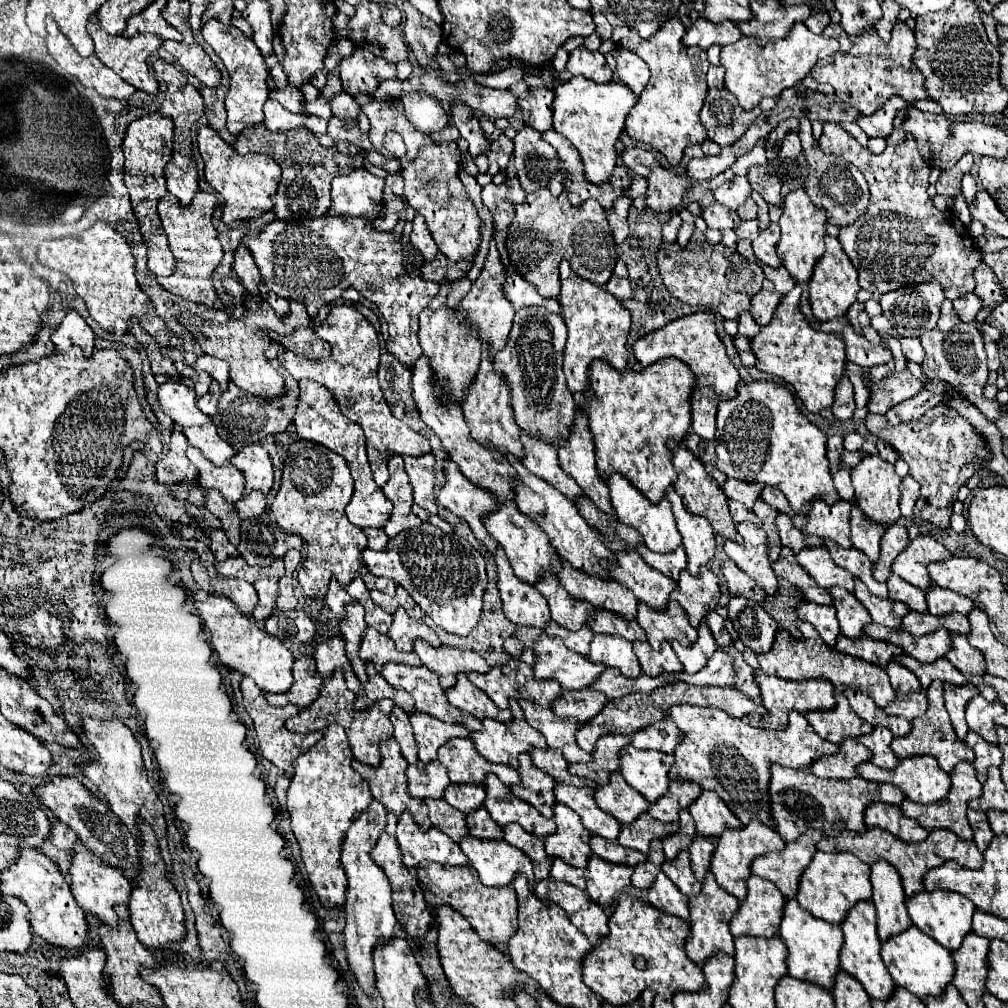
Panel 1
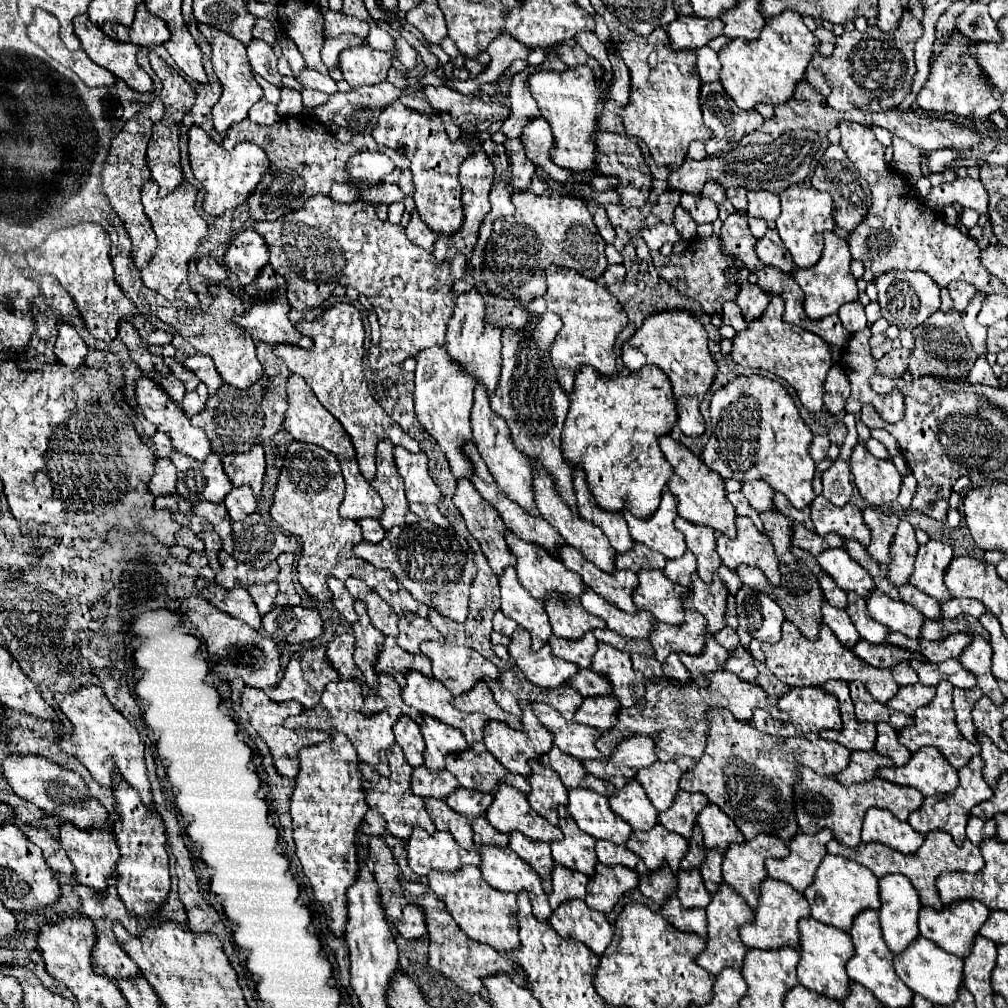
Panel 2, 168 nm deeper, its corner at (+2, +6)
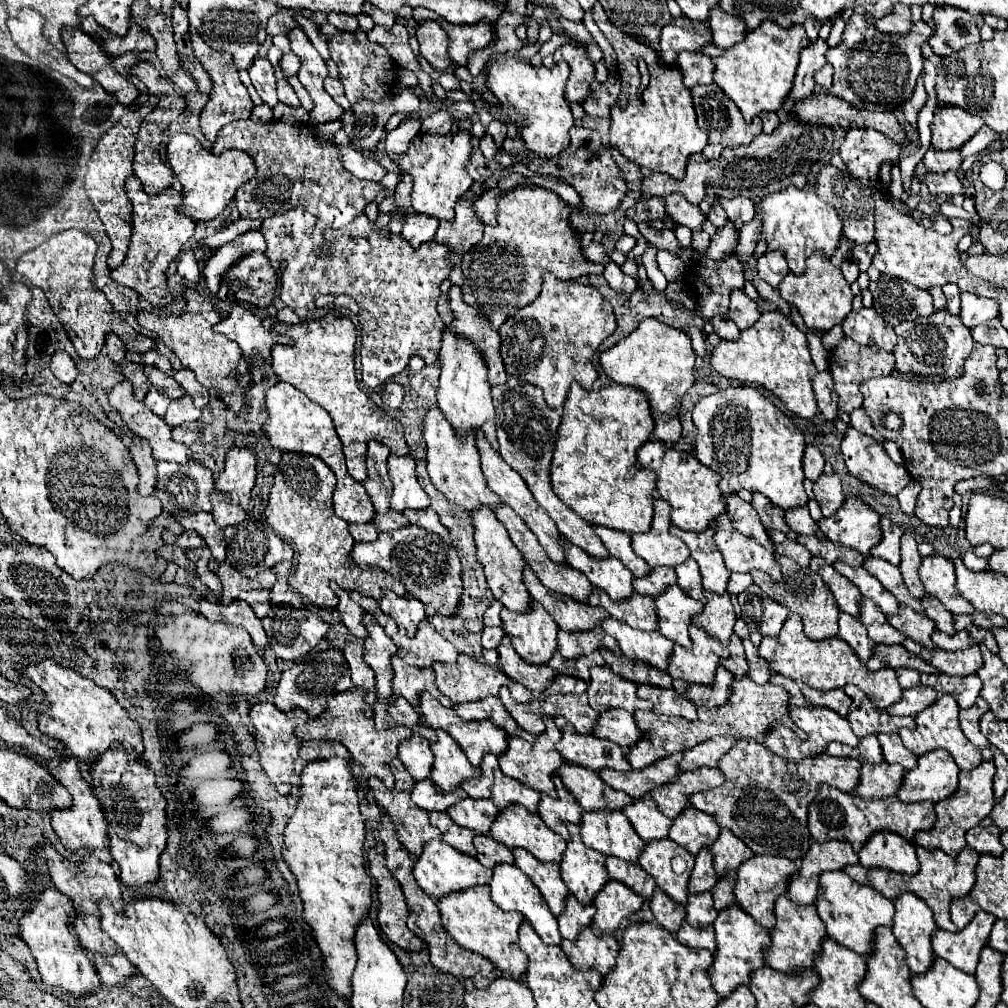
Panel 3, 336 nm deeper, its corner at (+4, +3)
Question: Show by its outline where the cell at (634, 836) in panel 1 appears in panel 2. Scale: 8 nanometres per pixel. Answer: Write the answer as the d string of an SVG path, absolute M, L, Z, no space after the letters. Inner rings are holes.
M654 826L654 830L648 832L634 832L626 846L638 854L652 872L658 872L668 862L668 868L678 874L680 860L688 852L688 840L664 826Z

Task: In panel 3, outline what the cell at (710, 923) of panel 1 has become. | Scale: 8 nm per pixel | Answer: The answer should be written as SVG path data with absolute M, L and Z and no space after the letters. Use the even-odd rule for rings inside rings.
M728 905L726 909L718 911L718 917L712 925L716 931L716 953L714 953L714 963L708 969L708 975L718 997L726 997L738 985L748 985L750 971L764 967L762 949L770 945L770 935L768 929L752 921L752 917L744 913L738 905Z

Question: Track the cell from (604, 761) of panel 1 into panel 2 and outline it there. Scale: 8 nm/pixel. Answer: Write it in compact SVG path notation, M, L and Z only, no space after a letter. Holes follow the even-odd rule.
M634 736L620 742L608 762L590 760L590 762L584 762L584 766L586 770L590 770L590 774L602 780L614 782L614 786L618 786L620 790L626 786L628 780L636 778L640 768L648 768L654 762L658 762L654 740L646 736Z

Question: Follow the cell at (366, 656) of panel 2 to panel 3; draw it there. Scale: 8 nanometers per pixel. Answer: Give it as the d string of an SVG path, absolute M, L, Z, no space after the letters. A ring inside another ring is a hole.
M364 613L362 619L364 619L364 627L368 629L368 639L364 641L364 661L376 675L378 701L388 703L388 699L392 697L390 657L396 653L396 645L370 613Z

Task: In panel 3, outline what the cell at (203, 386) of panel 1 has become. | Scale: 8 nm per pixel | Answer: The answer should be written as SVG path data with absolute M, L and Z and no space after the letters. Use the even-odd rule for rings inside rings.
M146 365L146 375L148 375L148 379L152 381L154 387L164 389L172 399L180 399L180 397L184 395L184 391L182 391L182 387L176 383L176 379L174 379L172 375L160 371L158 367L154 367L154 365Z

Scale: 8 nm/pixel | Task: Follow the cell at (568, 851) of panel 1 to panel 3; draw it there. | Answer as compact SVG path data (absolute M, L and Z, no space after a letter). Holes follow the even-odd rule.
M568 823L566 827L570 831L570 841L560 861L560 875L580 903L590 903L604 887L604 881L608 881L608 873L604 869L606 857L582 843L578 825Z

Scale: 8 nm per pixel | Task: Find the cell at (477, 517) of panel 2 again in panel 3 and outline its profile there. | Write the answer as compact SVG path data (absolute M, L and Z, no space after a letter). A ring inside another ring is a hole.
M474 509L470 513L472 525L474 525L474 539L476 539L476 549L478 549L478 561L484 567L488 587L492 589L494 597L510 611L526 611L530 607L530 593L526 591L522 583L522 569L526 565L524 555L516 549L512 543L510 535L506 533L504 525L496 519L496 515L490 509Z

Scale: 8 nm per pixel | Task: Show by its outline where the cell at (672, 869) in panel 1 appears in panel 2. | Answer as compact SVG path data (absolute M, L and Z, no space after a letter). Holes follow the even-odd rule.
M698 870L678 872L678 900L684 908L706 908L710 904L710 892L704 888L702 876Z

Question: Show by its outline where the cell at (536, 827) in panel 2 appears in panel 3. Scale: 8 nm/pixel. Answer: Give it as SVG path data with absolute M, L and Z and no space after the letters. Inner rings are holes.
M520 805L500 809L496 821L492 823L490 835L510 849L528 849L540 861L560 863L566 849L566 841L558 833L550 831L536 813L524 813L524 807Z

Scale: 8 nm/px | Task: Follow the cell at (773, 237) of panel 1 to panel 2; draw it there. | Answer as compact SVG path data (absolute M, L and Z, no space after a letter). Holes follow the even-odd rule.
M768 230L766 236L762 240L758 240L756 254L758 254L762 264L774 266L774 268L778 268L782 272L792 272L792 268L794 268L792 256L786 250L786 246L782 244L782 240L780 240L776 230Z

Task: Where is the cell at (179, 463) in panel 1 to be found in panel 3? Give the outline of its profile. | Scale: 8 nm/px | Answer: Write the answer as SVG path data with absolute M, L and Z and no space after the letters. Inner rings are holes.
M140 441L130 445L130 453L134 457L134 463L138 467L140 473L140 483L138 483L138 491L142 495L154 495L154 487L156 487L156 459L152 457L152 447L148 445L148 441Z

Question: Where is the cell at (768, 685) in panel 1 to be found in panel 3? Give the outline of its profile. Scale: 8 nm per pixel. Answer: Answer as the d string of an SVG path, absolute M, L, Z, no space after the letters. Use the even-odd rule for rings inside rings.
M796 707L790 711L792 721L800 727L808 739L802 741L804 755L818 755L824 751L826 743L840 741L844 745L858 745L858 737L852 733L850 723L824 707Z

